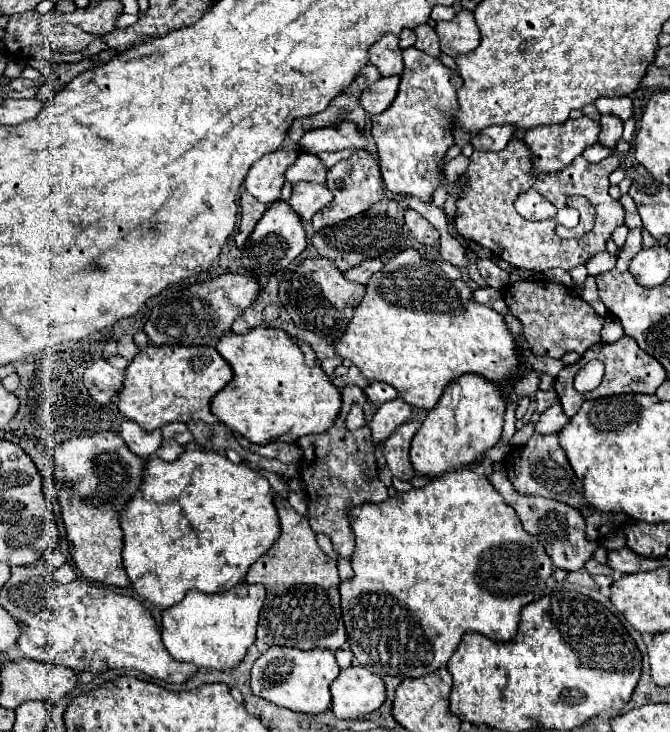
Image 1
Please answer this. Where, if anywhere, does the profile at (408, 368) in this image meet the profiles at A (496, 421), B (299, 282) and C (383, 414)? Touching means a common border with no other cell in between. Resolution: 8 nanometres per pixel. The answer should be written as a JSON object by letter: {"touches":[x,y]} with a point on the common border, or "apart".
{"A":{"touches":[463,375]},"B":{"touches":[352,314]},"C":{"touches":[406,402]}}

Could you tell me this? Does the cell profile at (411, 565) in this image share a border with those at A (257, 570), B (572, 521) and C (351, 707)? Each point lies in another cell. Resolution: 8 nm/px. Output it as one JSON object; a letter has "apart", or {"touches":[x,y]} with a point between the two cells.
{"A":{"touches":[341,611]},"B":{"touches":[517,516]},"C":{"touches":[371,671]}}

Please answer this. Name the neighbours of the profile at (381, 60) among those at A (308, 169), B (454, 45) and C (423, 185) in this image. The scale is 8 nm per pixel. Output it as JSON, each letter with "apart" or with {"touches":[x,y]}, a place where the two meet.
{"A":"apart","B":"apart","C":{"touches":[403,62]}}

